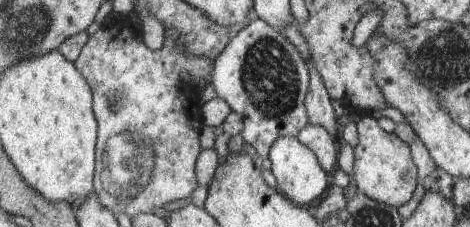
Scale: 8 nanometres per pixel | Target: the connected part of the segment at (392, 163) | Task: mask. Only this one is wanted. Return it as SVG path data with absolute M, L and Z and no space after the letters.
M371 115L363 116L358 122L359 144L354 149L353 176L356 186L369 198L400 207L413 198L417 190L417 164L413 162L411 145L399 140L397 134L385 132L381 124Z

